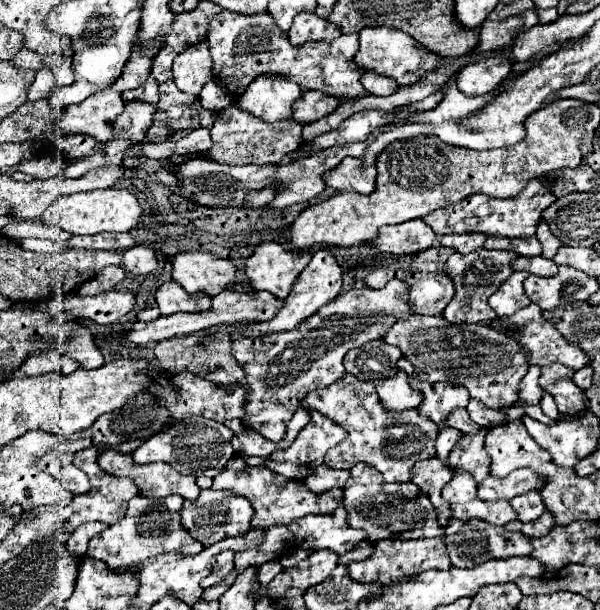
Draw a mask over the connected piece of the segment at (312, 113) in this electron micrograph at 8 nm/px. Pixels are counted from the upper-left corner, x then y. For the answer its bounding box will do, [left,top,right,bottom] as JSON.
[292,91,340,125]

